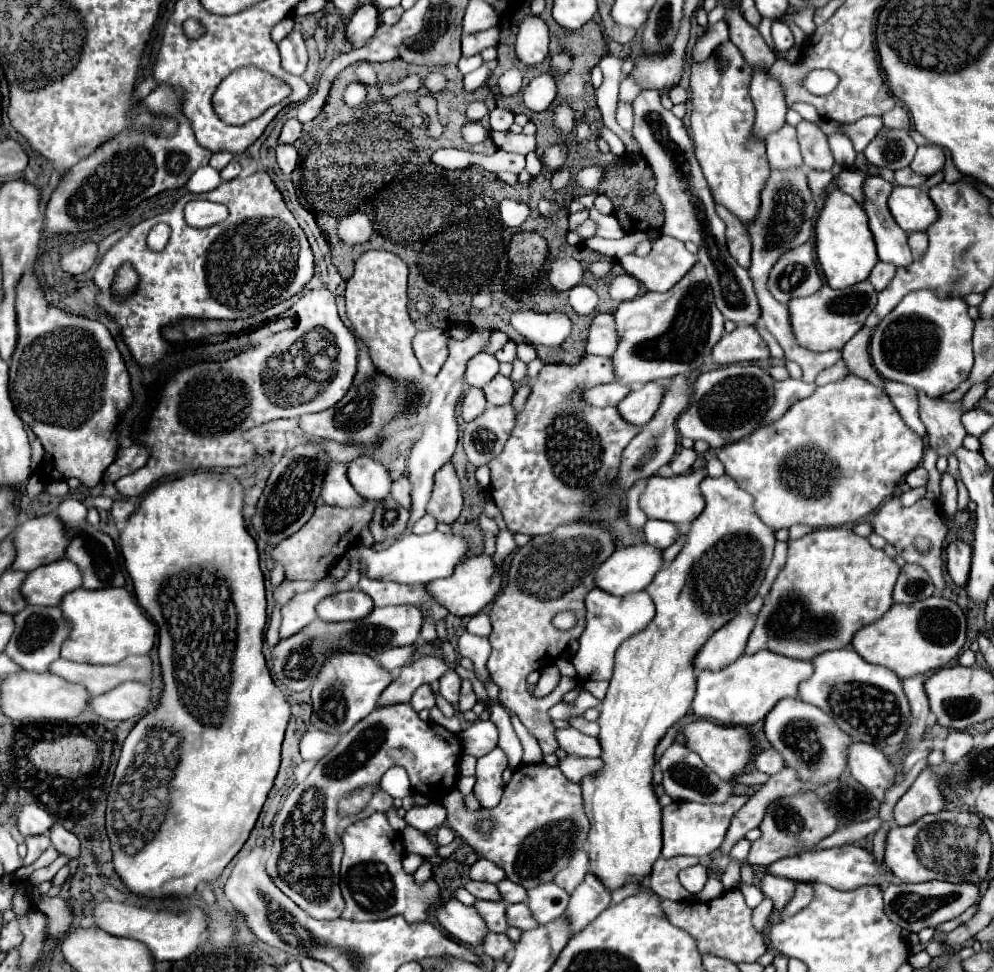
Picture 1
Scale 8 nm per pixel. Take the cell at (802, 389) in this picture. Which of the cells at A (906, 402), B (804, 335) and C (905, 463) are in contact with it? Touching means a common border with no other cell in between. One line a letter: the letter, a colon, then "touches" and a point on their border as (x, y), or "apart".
A: apart
B: apart
C: touches (789, 408)

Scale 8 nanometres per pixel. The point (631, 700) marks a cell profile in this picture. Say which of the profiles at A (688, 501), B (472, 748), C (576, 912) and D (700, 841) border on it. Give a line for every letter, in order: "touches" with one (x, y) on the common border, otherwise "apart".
A: touches (703, 498)
B: apart
C: touches (600, 881)
D: touches (661, 832)

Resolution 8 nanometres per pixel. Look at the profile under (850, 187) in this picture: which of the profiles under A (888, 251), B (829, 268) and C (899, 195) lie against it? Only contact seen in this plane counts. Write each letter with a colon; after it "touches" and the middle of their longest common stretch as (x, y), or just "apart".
A: touches (863, 189)
B: touches (847, 194)
C: apart

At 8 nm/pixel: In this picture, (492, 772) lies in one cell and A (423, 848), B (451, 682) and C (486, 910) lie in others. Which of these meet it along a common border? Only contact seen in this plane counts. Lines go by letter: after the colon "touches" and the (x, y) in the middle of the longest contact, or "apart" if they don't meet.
A: apart
B: apart
C: apart

